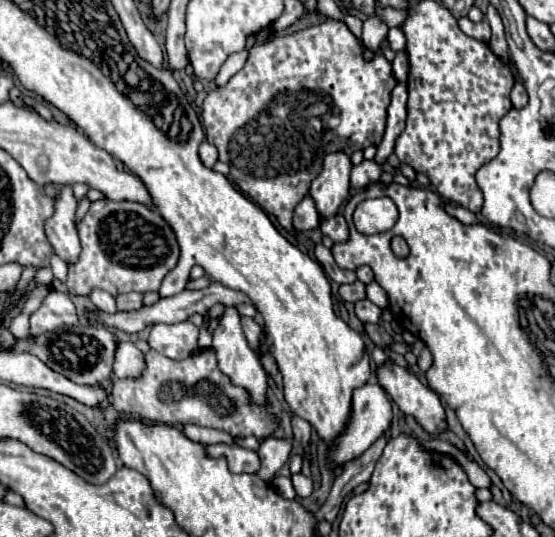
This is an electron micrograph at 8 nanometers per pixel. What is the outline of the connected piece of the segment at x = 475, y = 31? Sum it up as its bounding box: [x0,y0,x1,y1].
[458,16,491,42]

